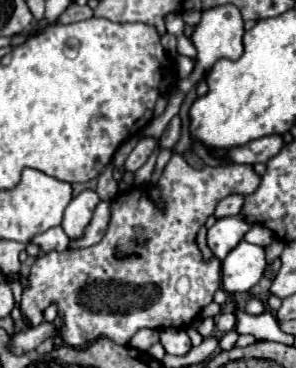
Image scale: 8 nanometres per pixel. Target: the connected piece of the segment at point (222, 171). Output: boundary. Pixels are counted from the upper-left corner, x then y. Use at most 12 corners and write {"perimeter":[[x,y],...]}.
{"perimeter":[[173,156],[99,244],[35,258],[23,316],[65,344],[187,328],[221,286],[197,230],[249,164]]}

